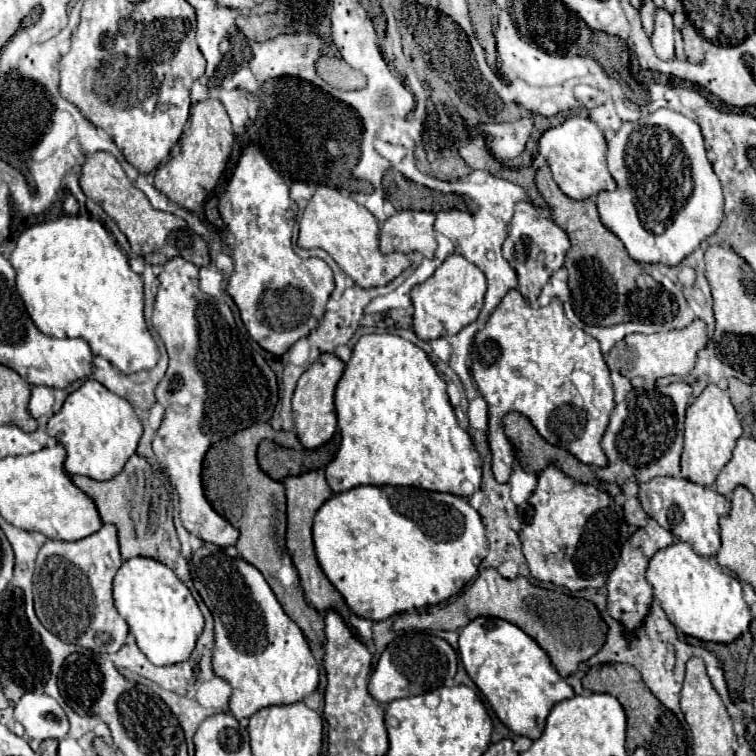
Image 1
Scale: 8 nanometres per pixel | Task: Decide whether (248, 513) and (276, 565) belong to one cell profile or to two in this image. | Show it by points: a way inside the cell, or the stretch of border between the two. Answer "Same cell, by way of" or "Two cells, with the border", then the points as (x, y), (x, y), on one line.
Same cell, by way of (255, 543)

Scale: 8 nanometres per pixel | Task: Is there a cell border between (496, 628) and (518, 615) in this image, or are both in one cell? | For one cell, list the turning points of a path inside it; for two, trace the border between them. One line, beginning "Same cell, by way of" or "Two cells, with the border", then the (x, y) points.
Two cells, with the border (459, 631), (477, 617), (496, 617), (517, 625), (531, 639), (534, 639), (535, 643), (541, 648)

